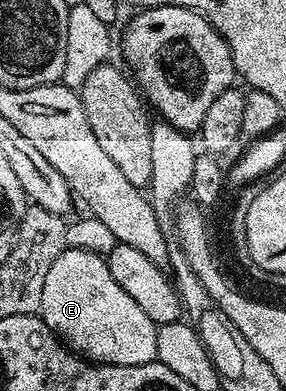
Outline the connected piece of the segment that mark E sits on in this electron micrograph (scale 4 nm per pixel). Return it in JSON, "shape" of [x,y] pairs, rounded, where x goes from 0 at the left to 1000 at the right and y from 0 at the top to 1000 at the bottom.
{"shape":[[[234,634],[175,678],[161,729],[147,729],[147,780],[133,798],[143,816],[262,905],[381,939],[510,934],[545,918],[549,829],[497,801],[497,788],[427,742],[427,729],[385,708],[374,660],[287,634]]]}

